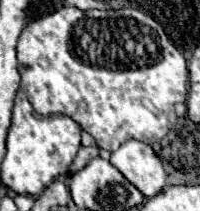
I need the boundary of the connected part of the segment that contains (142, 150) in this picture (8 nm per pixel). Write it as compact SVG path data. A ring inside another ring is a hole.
M125 141L117 151L111 153L111 163L145 195L157 195L167 181L161 157L151 145L141 141Z

